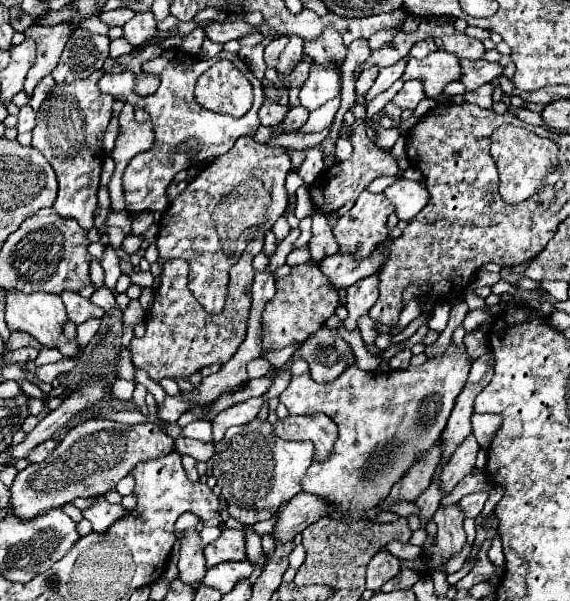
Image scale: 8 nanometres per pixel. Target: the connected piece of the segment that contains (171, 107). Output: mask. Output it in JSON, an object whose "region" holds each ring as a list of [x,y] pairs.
{"region":[[[182,49],[164,51],[164,55],[144,63],[146,75],[160,77],[158,91],[152,93],[152,95],[146,95],[146,97],[140,97],[140,95],[134,93],[136,75],[130,73],[130,71],[104,73],[102,79],[98,81],[98,89],[102,89],[104,93],[110,93],[110,95],[114,95],[115,99],[130,103],[135,108],[143,108],[150,115],[151,123],[154,125],[154,145],[152,145],[152,149],[132,157],[124,175],[122,175],[128,211],[132,211],[132,213],[164,211],[168,207],[166,187],[178,171],[188,169],[192,163],[198,163],[198,161],[204,161],[204,159],[210,159],[210,157],[218,157],[222,153],[230,151],[238,137],[242,137],[242,135],[252,137],[256,133],[256,129],[260,125],[256,113],[258,113],[258,109],[264,101],[262,99],[262,83],[246,67],[242,73],[254,87],[254,105],[246,115],[242,115],[240,119],[234,119],[230,115],[220,115],[220,113],[208,111],[196,101],[196,97],[194,97],[196,81],[212,63],[214,63],[212,59],[202,61],[202,59],[188,55]]]}

